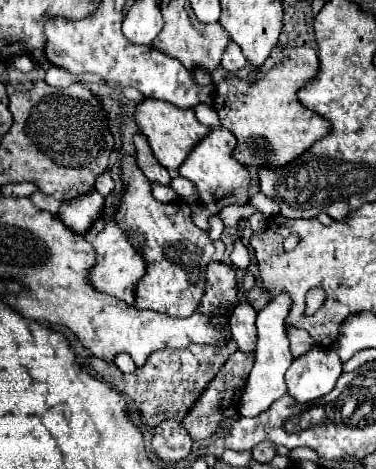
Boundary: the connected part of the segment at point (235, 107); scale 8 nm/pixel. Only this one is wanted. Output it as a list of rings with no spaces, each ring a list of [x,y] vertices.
[[[296,47],[290,55],[274,65],[260,81],[250,83],[238,75],[224,77],[216,85],[214,109],[220,117],[220,123],[236,135],[236,147],[232,157],[242,165],[254,167],[282,167],[290,163],[300,153],[304,153],[316,139],[326,135],[328,123],[320,115],[302,107],[296,99],[296,91],[308,83],[318,71],[318,55],[310,47]]]

